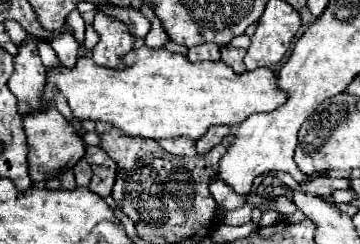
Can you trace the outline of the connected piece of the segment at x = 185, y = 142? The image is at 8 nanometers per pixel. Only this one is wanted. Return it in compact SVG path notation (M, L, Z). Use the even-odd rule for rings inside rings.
M180 137L180 139L162 139L158 141L168 153L172 155L182 155L182 157L194 157L196 155L196 149L194 149L194 139L186 139L186 137Z

